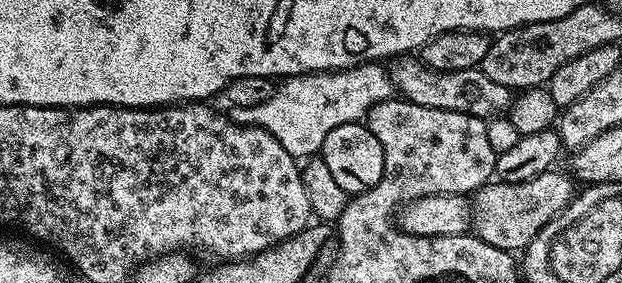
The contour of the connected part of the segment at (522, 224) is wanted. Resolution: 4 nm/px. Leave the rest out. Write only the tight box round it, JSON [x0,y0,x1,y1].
[472,172,576,251]

